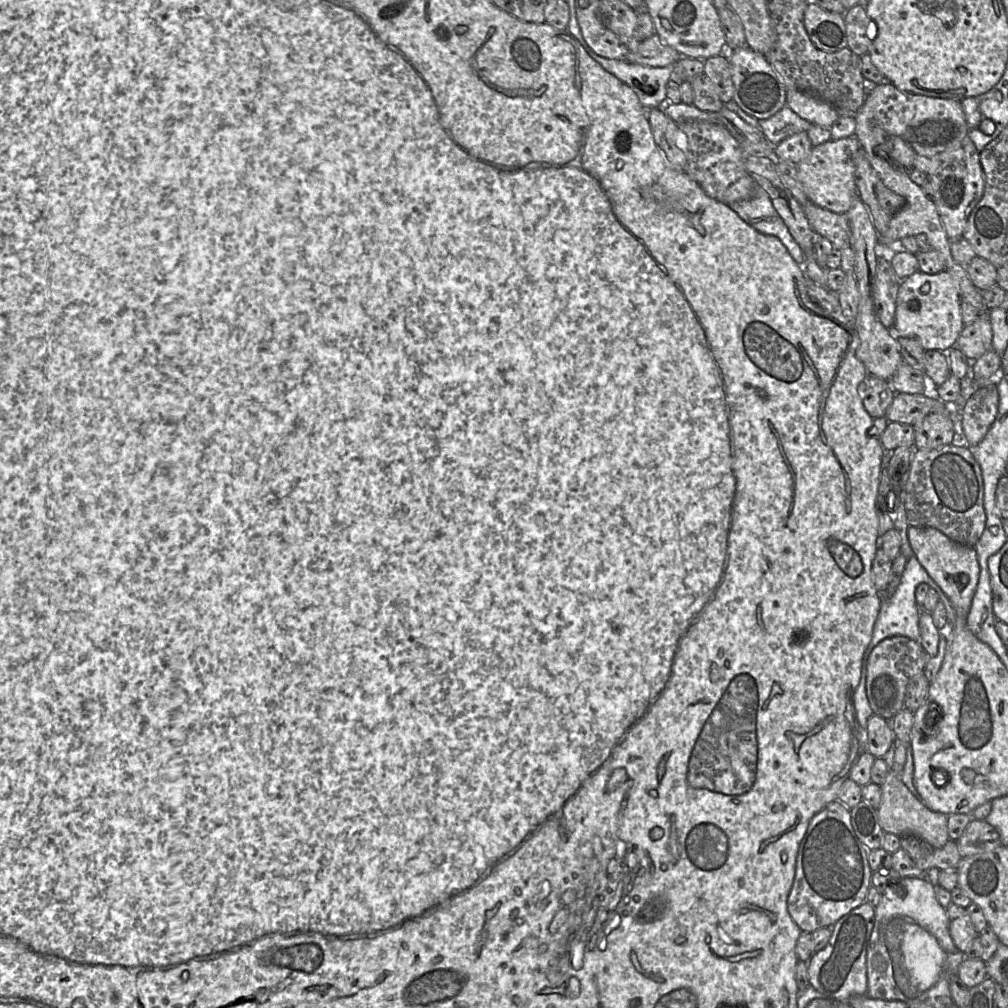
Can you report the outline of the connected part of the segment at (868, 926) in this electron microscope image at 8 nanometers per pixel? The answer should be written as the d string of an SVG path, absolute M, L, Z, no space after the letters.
M865 901L842 916L832 927L827 945L808 961L809 985L818 992L848 1002L853 995L867 993L867 949L875 920L875 907Z

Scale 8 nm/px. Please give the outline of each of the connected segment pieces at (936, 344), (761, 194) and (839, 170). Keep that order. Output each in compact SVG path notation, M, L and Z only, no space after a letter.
M917 271L901 280L893 326L896 336L917 339L925 351L948 352L954 348L963 327L959 287L948 272L931 275Z
M757 188L751 198L728 205L742 220L759 233L778 238L794 261L803 267L805 253L790 234L789 229L774 208L769 195L763 189Z
M855 136L830 139L812 147L810 155L797 164L798 178L811 202L833 213L848 212L854 200L859 197L854 179L854 154L861 147Z

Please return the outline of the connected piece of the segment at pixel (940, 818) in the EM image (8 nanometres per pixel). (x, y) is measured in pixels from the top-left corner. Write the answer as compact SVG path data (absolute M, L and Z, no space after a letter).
M888 771L880 787L881 803L877 814L879 824L884 832L899 837L912 835L926 841L934 848L941 848L950 840L947 828L948 816L927 808L901 781L899 773Z

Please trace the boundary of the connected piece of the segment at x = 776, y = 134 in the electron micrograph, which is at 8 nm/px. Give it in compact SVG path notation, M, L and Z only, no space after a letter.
M787 105L770 118L758 121L763 134L772 145L779 144L795 133L807 132L811 127L810 122L801 118Z

